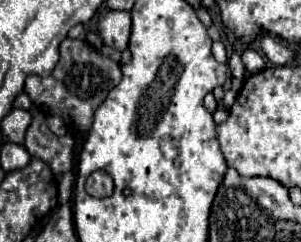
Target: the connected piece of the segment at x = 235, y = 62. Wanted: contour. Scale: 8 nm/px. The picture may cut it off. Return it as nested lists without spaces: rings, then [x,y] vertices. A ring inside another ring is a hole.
[[[233,51],[231,53],[231,57],[229,57],[229,69],[231,69],[231,73],[235,75],[235,77],[239,77],[239,79],[243,79],[243,71],[245,71],[245,67],[243,67],[243,61],[241,61],[241,55],[237,53],[237,51]]]

